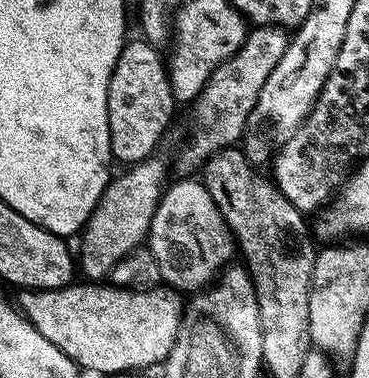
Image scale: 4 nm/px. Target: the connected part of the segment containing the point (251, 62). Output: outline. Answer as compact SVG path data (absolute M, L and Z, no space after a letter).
M257 27L254 31L252 28L240 49L213 70L207 85L191 104L193 132L181 155L182 165L189 170L186 172L193 173L196 167L198 170L215 152L242 142L248 114L255 108L255 101L267 77L271 77L271 69L279 65L279 57L283 57L289 41L290 36L284 35L277 27Z

